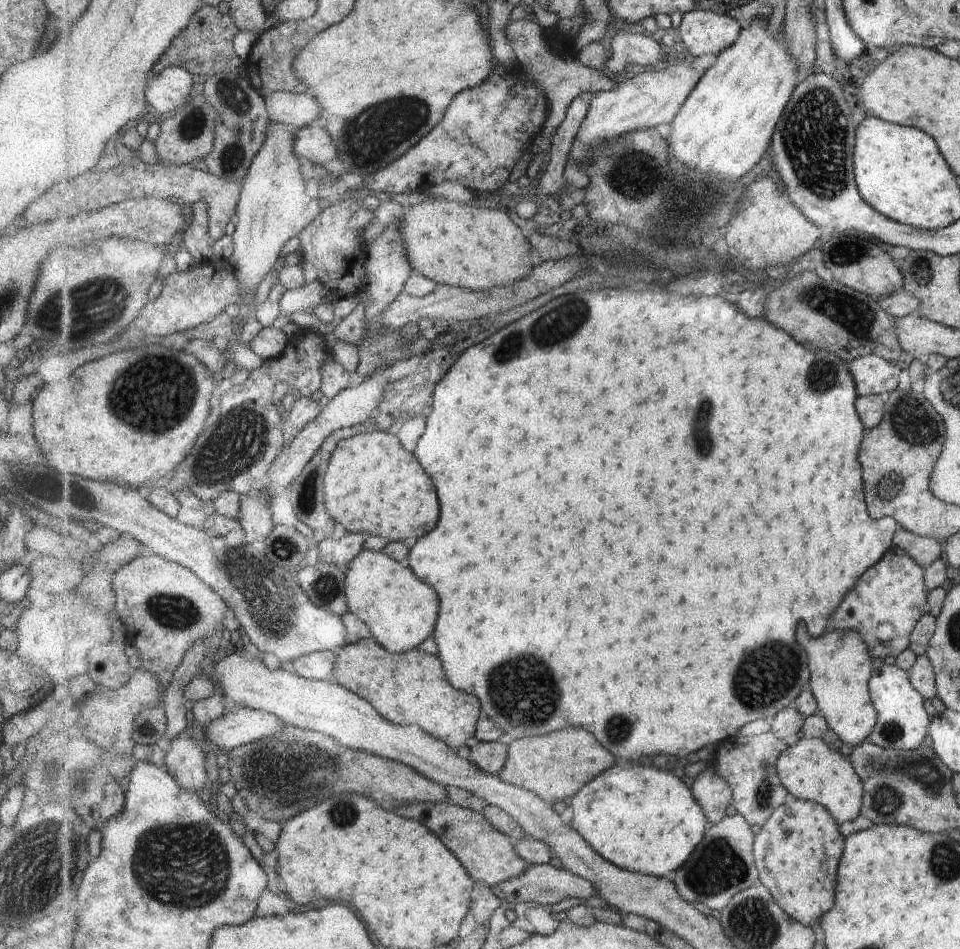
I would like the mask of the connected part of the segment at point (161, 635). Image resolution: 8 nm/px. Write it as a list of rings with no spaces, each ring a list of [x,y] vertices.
[[[146,552],[121,567],[113,577],[116,592],[116,612],[128,632],[133,634],[134,646],[138,648],[145,661],[152,668],[175,672],[189,648],[199,641],[207,641],[210,636],[220,634],[223,618],[231,616],[228,604],[192,570],[178,562],[169,560],[157,553]]]

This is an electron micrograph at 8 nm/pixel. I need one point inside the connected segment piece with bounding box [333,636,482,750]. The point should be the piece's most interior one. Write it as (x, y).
(411, 688)

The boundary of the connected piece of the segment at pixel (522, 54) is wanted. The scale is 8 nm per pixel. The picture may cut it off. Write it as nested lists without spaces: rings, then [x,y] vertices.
[[[520,19],[510,21],[504,28],[504,34],[508,43],[514,50],[516,58],[519,61],[521,70],[530,77],[535,78],[536,83],[548,94],[549,114],[545,120],[543,130],[533,140],[533,144],[529,147],[530,160],[533,154],[545,152],[550,148],[552,138],[556,130],[565,120],[568,106],[584,92],[591,91],[612,91],[618,87],[619,80],[611,80],[601,71],[585,66],[579,58],[567,57],[566,55],[558,55],[554,53],[547,44],[545,38],[545,29],[543,29],[536,20]]]

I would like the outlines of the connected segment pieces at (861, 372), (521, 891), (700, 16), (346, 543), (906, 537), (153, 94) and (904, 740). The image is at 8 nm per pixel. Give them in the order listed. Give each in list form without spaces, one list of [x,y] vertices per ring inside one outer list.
[[[863,355],[847,362],[858,397],[897,389],[899,370],[879,355]]]
[[[551,864],[531,865],[525,873],[510,881],[502,882],[491,888],[501,900],[507,900],[511,904],[532,902],[536,905],[555,904],[563,898],[585,898],[598,896],[596,886],[587,879],[573,874],[565,868],[559,869]]]
[[[696,10],[682,16],[678,33],[685,49],[693,56],[718,55],[738,41],[742,24],[732,16]]]
[[[347,532],[339,539],[325,539],[317,544],[318,562],[348,567],[351,561],[359,556],[364,549],[365,541],[370,534]]]
[[[899,528],[894,534],[894,546],[899,547],[905,554],[923,568],[935,559],[941,558],[942,543],[931,537],[918,537],[905,529]]]
[[[169,67],[154,76],[155,84],[146,90],[146,99],[156,112],[179,110],[197,89],[192,74],[182,67]]]
[[[881,665],[879,670],[869,678],[870,701],[875,710],[879,710],[879,726],[874,726],[867,742],[892,751],[916,749],[925,734],[928,734],[930,720],[923,708],[924,698],[909,686],[907,672],[897,665]]]

